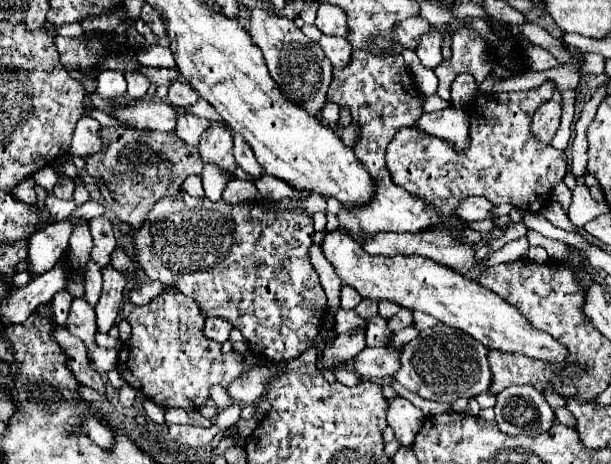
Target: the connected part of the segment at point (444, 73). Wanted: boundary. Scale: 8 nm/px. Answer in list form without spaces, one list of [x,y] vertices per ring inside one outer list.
[[[461,26],[453,34],[453,58],[447,62],[441,62],[439,68],[435,68],[435,74],[439,78],[437,96],[449,102],[451,98],[449,88],[457,74],[469,72],[475,76],[477,84],[480,85],[491,74],[491,68],[493,68],[493,62],[487,54],[485,42],[479,40],[479,34],[475,30]]]

